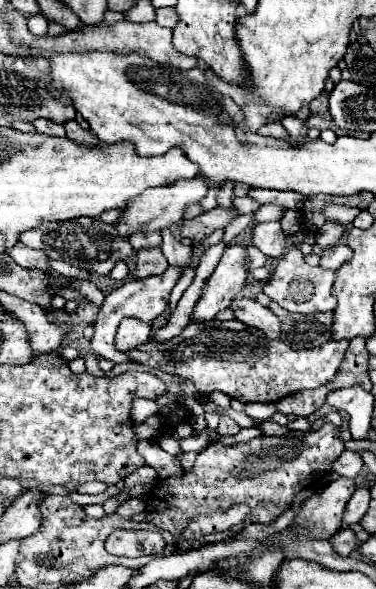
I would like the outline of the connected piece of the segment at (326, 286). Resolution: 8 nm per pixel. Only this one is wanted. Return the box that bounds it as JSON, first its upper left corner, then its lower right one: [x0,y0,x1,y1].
[264,236,336,314]

